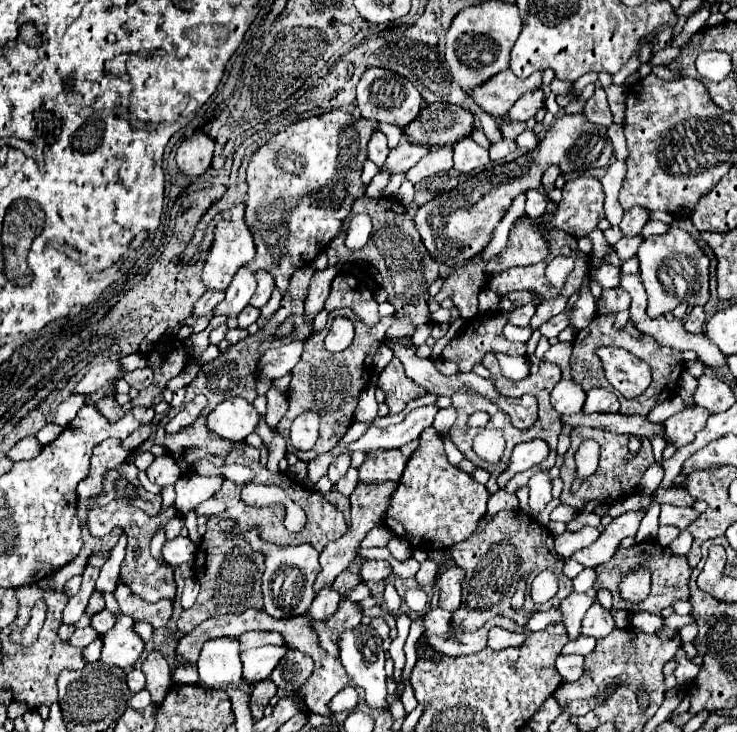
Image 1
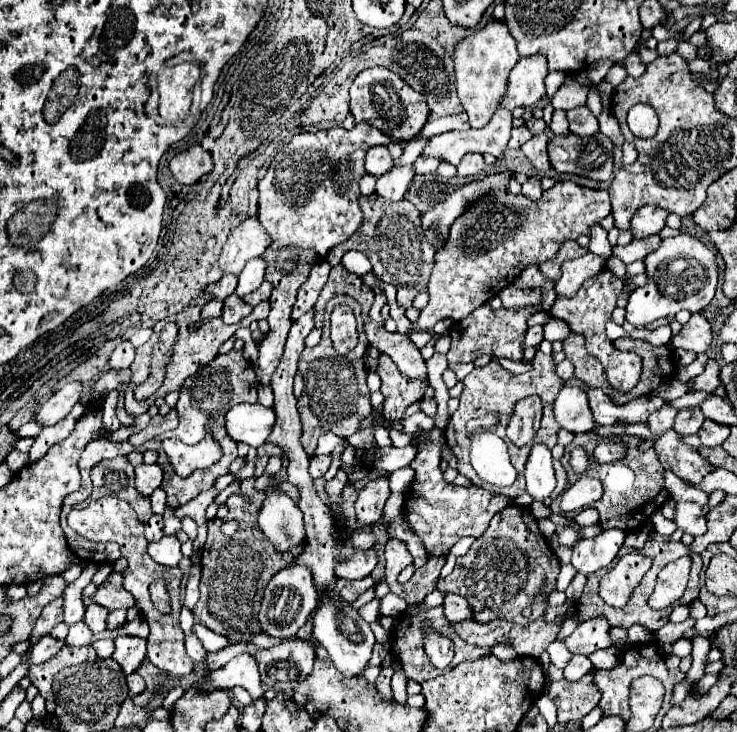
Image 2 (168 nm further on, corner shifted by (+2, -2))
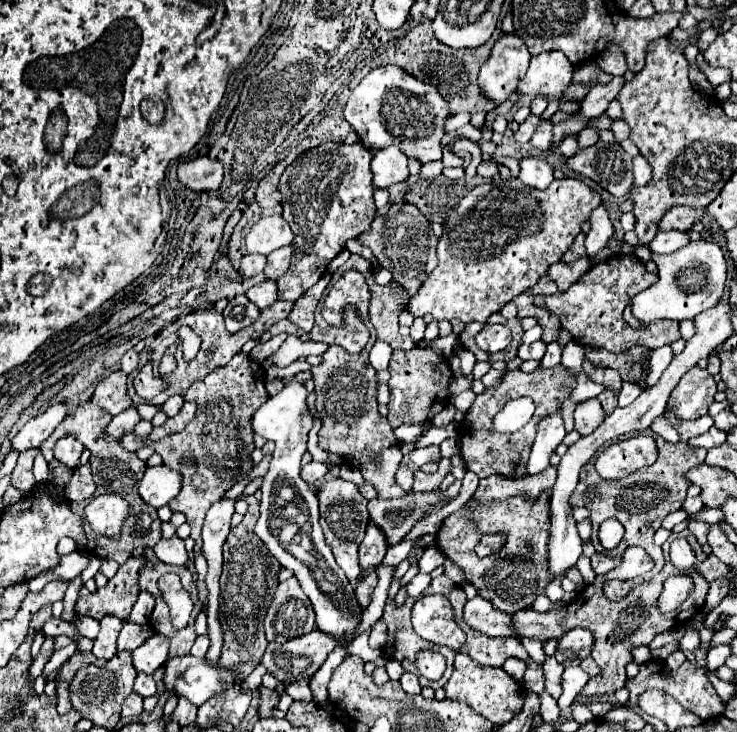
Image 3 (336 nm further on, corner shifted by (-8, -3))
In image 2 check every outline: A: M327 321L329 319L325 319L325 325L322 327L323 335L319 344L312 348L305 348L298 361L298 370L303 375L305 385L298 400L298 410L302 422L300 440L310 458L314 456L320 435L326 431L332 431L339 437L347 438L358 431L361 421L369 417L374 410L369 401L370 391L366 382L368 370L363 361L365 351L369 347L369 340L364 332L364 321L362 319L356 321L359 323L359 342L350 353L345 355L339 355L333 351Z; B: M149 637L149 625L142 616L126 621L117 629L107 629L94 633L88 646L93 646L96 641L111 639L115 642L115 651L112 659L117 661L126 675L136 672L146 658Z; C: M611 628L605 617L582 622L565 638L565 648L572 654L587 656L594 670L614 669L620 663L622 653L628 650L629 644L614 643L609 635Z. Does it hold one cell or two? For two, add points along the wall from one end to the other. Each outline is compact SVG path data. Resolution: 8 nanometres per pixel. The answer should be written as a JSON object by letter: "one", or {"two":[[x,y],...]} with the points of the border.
{"A":"one","B":{"two":[[114,640],[122,635],[137,635],[147,640]]},"C":{"two":[[621,653],[614,646],[607,646],[593,650],[587,656]]}}

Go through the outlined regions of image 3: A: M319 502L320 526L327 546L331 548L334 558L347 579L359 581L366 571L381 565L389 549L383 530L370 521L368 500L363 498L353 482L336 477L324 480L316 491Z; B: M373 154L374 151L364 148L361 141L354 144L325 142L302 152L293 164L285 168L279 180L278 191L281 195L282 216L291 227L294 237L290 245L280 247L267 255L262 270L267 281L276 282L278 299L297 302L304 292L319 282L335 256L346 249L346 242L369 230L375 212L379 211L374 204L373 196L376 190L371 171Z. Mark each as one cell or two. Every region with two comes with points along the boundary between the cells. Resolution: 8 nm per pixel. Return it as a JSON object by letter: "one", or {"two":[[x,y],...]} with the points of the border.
{"A":{"two":[[370,521],[358,545],[358,560],[360,566],[365,571]]},"B":{"two":[[290,244],[292,254],[289,264],[286,271],[276,281]]}}

